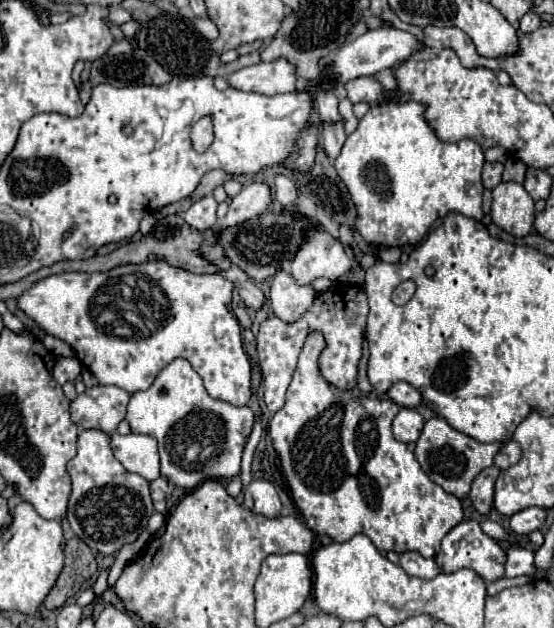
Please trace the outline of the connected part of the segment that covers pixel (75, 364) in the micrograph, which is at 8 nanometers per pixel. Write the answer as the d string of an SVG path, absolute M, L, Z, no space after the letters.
M59 357L55 365L55 379L63 385L65 381L75 381L77 375L81 373L81 363L75 357Z

